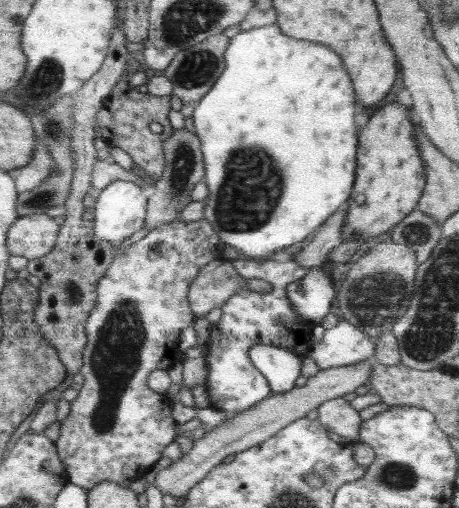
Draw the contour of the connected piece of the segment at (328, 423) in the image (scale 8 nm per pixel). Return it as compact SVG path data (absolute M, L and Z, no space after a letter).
M342 397L324 401L317 408L317 421L350 443L360 443L358 431L363 421L349 401Z

